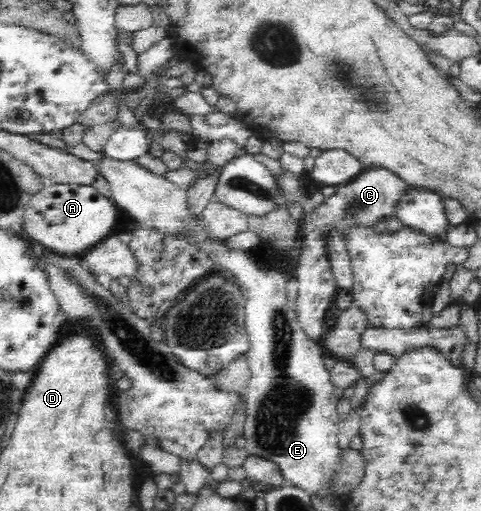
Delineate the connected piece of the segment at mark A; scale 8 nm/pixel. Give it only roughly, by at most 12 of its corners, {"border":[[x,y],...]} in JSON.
{"border":[[48,183],[21,226],[48,250],[82,257],[118,225],[92,184]]}

